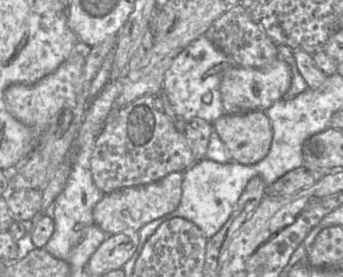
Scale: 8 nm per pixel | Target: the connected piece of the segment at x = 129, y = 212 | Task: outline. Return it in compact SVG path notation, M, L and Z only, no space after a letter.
M172 172L156 182L126 187L105 195L93 209L93 219L107 235L139 231L147 223L172 213L181 201L183 172Z

